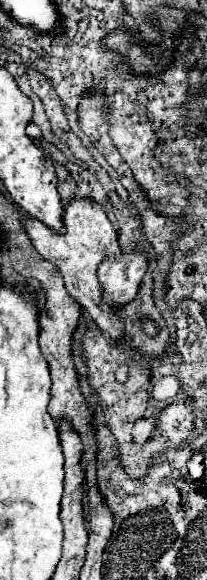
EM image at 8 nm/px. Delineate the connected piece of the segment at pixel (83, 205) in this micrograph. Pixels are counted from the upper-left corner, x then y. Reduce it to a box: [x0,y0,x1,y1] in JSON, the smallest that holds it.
[21,199,123,341]

